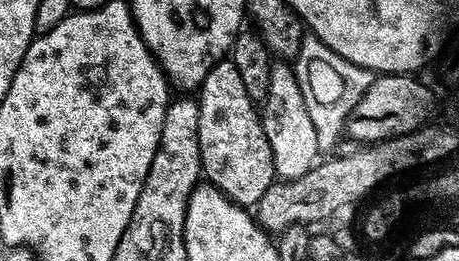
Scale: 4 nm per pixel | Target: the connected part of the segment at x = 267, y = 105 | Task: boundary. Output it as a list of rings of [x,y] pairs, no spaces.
[[[276,60],[271,66],[267,97],[261,102],[261,120],[273,151],[276,174],[282,180],[293,181],[308,173],[320,156],[321,146],[313,119],[309,119],[309,107],[305,107],[305,95],[301,95],[294,68],[286,60]]]

